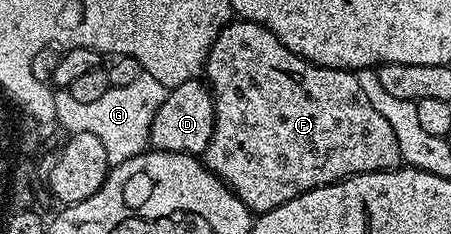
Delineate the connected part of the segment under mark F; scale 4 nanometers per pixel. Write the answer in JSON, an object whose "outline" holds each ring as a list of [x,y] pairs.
{"outline":[[[232,21],[221,29],[217,41],[213,41],[207,54],[205,83],[210,88],[214,99],[215,128],[207,150],[203,152],[201,158],[206,163],[208,171],[218,175],[253,213],[272,211],[277,209],[277,205],[285,205],[285,201],[289,201],[301,193],[309,193],[313,189],[330,183],[338,183],[340,179],[363,175],[367,171],[389,171],[400,166],[397,133],[393,133],[389,121],[385,121],[385,117],[381,117],[381,113],[377,113],[377,109],[373,109],[373,105],[369,105],[369,97],[365,97],[365,92],[361,89],[358,74],[351,69],[322,67],[307,59],[302,59],[300,55],[289,50],[272,31],[261,25],[246,21]]]}

